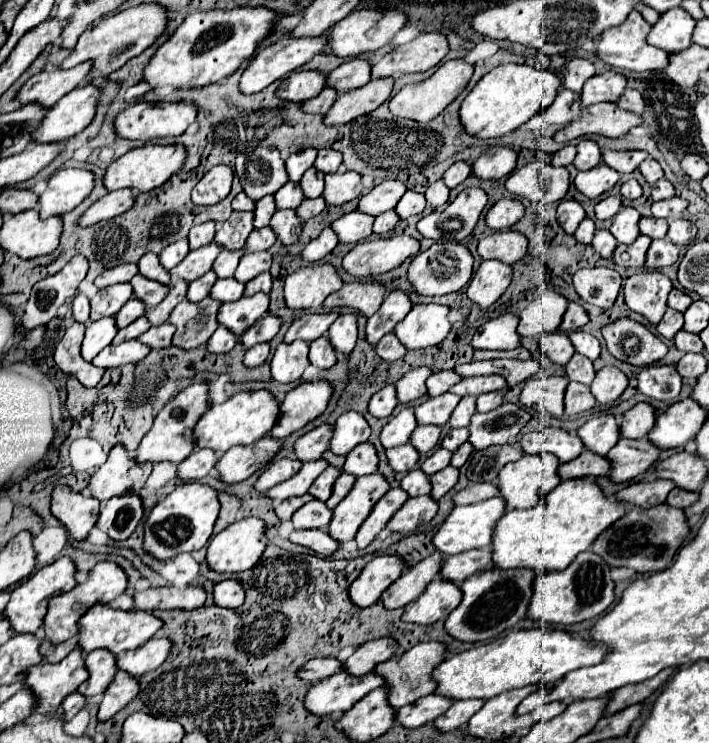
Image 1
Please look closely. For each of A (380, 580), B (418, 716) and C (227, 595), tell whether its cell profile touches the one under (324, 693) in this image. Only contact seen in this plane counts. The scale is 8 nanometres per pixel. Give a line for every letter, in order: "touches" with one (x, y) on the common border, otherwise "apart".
A: apart
B: apart
C: apart

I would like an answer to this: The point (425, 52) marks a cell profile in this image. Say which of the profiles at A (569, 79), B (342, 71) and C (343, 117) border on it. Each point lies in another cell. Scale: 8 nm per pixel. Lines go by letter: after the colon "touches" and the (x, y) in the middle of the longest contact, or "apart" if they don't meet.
A: apart
B: touches (369, 71)
C: touches (382, 77)

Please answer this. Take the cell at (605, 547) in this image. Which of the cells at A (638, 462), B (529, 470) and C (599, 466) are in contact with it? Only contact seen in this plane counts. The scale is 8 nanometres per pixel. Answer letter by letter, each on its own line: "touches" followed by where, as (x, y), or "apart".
A: apart
B: apart
C: apart

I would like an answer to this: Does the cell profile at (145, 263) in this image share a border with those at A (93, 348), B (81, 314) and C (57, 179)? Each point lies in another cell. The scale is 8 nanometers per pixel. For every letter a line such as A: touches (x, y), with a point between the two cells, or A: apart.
A: apart
B: apart
C: apart

